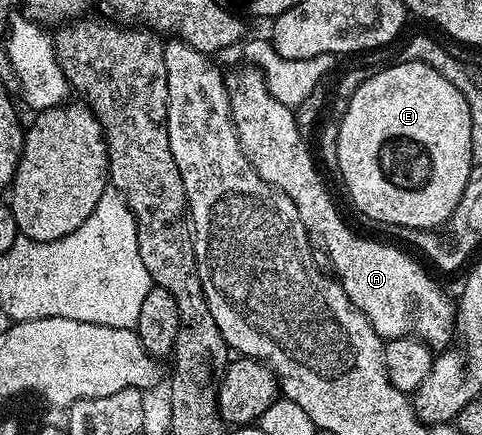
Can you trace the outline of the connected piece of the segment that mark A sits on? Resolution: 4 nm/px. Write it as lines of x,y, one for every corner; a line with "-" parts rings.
253,66
237,68
233,73
224,77
225,88
229,92
229,105
231,106
231,116
233,125
237,131
237,137
241,143
241,148
247,154
247,158
255,170
271,186
275,186
299,210
299,218
303,218
306,228
318,241
323,242
330,254
331,262
334,263
333,272
335,279
343,286
347,298
351,298
354,306
371,322
371,326
385,340
394,340
400,336
415,336
419,340
424,340
430,348
434,350
444,350
454,343
455,329
457,327
457,310
454,301
449,301
449,296
425,273
425,268
417,260
412,260
404,247
396,243
384,244
381,240
368,240
365,236
360,236
357,232
352,232
345,225
345,220
341,217
339,209
333,205
333,200
329,197
327,182
323,178
314,175
312,163
306,156
310,145
306,137
301,134
298,119
294,109
288,108
283,102
279,102
271,94
267,86
265,77

